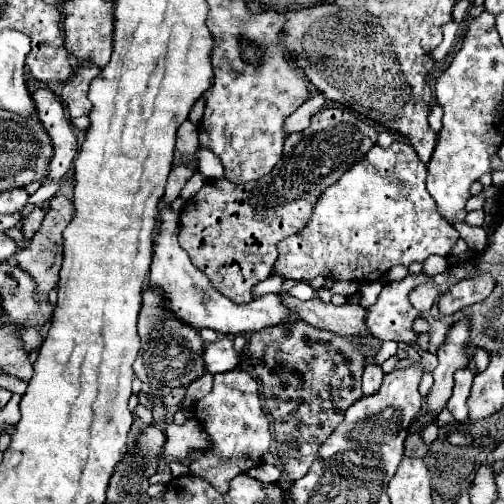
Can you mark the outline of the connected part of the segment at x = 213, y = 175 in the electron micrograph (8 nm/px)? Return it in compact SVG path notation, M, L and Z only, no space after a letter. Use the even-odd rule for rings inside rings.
M202 150L202 152L198 154L198 158L200 158L198 170L200 170L206 178L210 178L210 180L218 180L218 178L224 176L222 162L220 162L210 150Z

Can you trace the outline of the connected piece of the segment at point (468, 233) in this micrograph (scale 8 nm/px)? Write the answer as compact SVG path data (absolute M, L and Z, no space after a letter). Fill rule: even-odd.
M453 224L454 228L459 232L460 237L463 238L467 244L468 247L473 251L483 251L486 247L487 242L487 234L485 230L480 227L480 229L477 227L477 229L473 229L472 226L469 226L467 224Z

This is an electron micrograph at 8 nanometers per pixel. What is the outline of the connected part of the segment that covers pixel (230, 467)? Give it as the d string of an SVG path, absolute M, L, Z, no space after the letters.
M240 368L214 376L210 394L194 404L194 416L208 434L210 446L206 450L200 450L188 468L192 474L208 480L218 492L226 492L228 482L234 476L260 466L264 454L270 450L272 430L262 410L258 382Z

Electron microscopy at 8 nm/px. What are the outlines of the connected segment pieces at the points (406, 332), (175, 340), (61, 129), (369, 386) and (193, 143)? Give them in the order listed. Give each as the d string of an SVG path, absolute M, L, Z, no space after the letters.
M408 274L400 282L388 282L376 304L368 308L366 322L368 330L372 334L378 334L380 340L396 340L396 342L416 342L416 334L412 332L412 322L416 316L416 310L410 308L408 292L422 284L422 274Z
M146 288L142 294L142 310L138 316L138 336L142 340L142 348L134 362L134 372L144 384L154 390L188 386L188 382L204 374L204 342L198 332L186 328L180 320L174 320L174 316L164 310L162 296L158 294L160 292L154 288Z
M38 88L38 90L34 90L32 98L34 98L36 114L38 114L40 122L44 124L44 128L48 130L52 144L54 144L54 158L50 162L48 180L58 180L70 170L70 166L78 154L78 138L72 130L64 104L60 102L60 98L54 92L50 92L46 88Z
M376 362L366 364L364 376L362 376L362 390L364 390L364 394L376 392L380 388L380 384L382 384L382 376L384 376L384 372L382 372L382 368Z
M186 120L176 134L176 150L180 150L182 154L194 154L198 150L198 130L196 126Z

